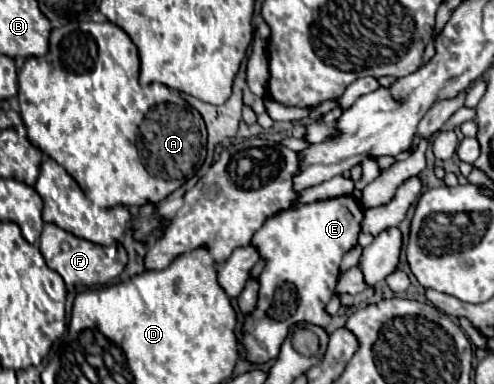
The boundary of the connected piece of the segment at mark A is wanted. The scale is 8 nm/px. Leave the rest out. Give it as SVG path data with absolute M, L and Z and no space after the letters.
M87 21L87 23L69 23L69 25L63 25L59 29L53 29L51 39L49 39L49 47L51 49L49 49L47 55L25 59L25 65L19 71L21 119L23 119L25 127L27 127L29 141L33 145L37 145L43 153L47 153L51 159L55 159L79 183L79 187L83 189L83 193L87 195L87 199L95 207L115 207L115 205L125 205L125 207L137 205L139 207L143 203L147 203L147 201L159 203L169 193L173 193L177 187L181 187L189 177L193 177L193 165L197 165L197 169L201 167L201 147L203 147L203 143L201 143L201 129L199 129L201 119L199 119L197 111L195 111L195 115L189 115L189 113L181 115L181 97L177 97L177 91L171 91L169 87L159 85L159 83L153 83L149 87L141 87L139 85L139 81L137 81L139 79L139 55L137 55L137 47L133 45L133 41L129 39L129 35L121 27L117 27L117 25L109 23L109 21L103 21L103 23L93 23L93 21Z

